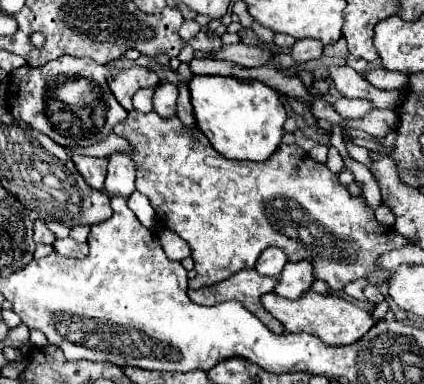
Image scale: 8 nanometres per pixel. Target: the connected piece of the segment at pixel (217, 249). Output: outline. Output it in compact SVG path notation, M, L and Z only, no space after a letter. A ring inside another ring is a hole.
M138 110L128 112L124 134L120 136L136 148L132 154L138 174L136 188L148 196L164 226L180 234L180 238L192 248L194 268L198 270L198 276L190 280L192 290L230 278L242 268L254 268L258 256L270 246L282 248L292 262L314 262L314 276L324 280L332 290L342 290L348 282L364 276L370 278L370 284L382 284L388 280L388 274L374 268L376 258L408 244L408 240L394 228L384 228L360 196L350 196L340 184L338 174L330 172L326 164L314 162L300 146L282 144L268 160L258 164L236 162L216 152L200 130L186 128L178 118L164 120L156 112L144 114Z

